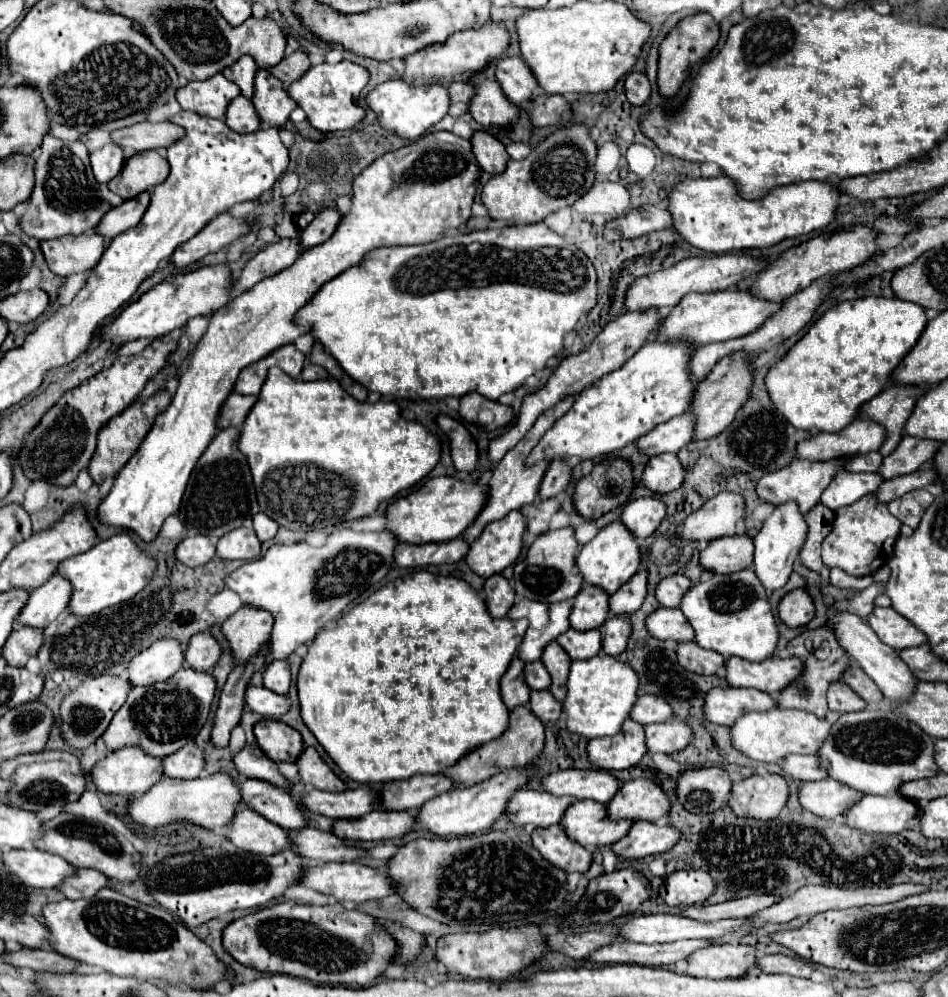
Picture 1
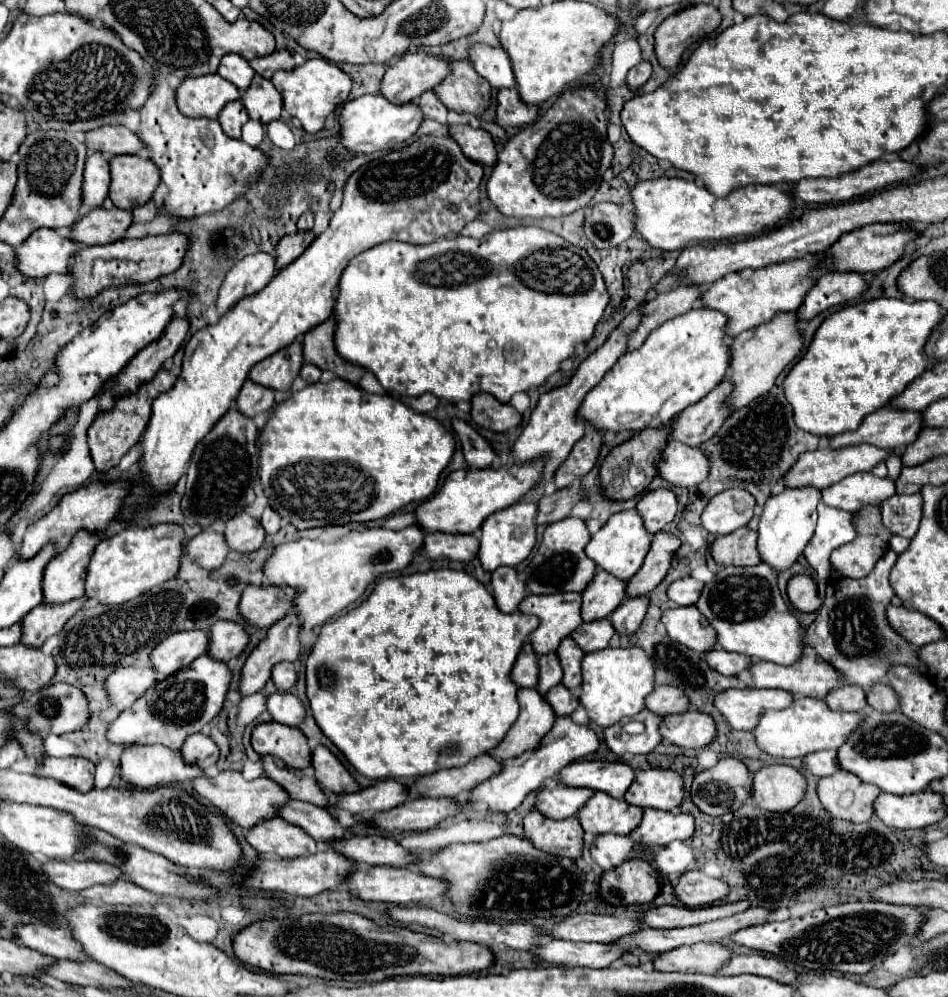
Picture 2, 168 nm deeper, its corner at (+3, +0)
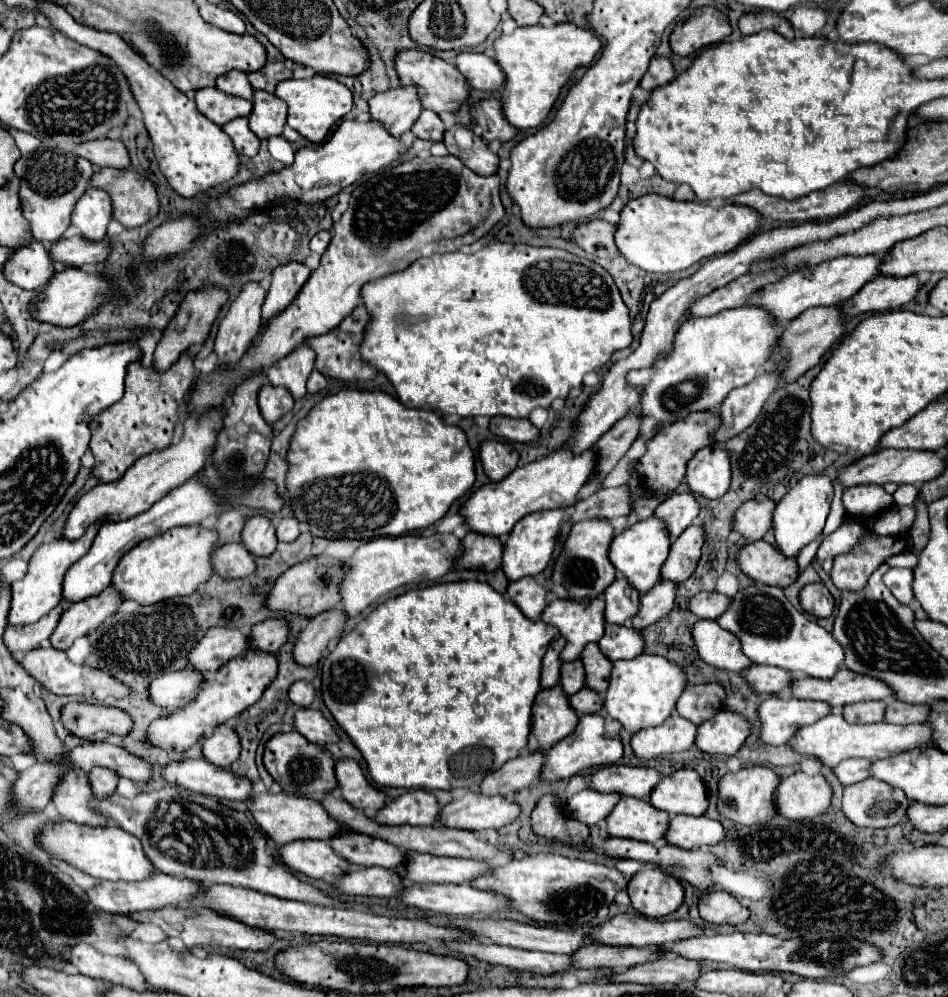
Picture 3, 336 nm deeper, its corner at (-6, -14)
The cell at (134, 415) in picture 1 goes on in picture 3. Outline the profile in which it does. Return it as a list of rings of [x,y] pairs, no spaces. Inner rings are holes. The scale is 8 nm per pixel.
[[[189,352],[165,372],[157,372],[153,366],[143,366],[139,360],[127,368],[125,378],[125,396],[117,404],[105,408],[97,414],[91,424],[91,452],[95,458],[93,476],[101,482],[119,480],[125,470],[141,456],[165,450],[173,440],[175,420],[179,406],[185,402],[185,396],[195,380],[195,366]]]

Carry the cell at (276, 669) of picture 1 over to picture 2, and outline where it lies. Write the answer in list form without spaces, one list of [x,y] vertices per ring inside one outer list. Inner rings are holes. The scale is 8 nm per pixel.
[[[282,662],[272,668],[272,682],[280,692],[290,690],[296,684],[296,670],[292,662]]]

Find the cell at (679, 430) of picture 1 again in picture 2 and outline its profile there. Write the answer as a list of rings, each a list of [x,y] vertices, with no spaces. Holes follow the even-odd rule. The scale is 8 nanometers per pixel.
[[[724,380],[700,402],[682,410],[670,424],[670,440],[680,440],[688,446],[700,446],[708,438],[712,438],[730,416],[728,410],[724,410],[724,400],[730,390],[732,384]]]

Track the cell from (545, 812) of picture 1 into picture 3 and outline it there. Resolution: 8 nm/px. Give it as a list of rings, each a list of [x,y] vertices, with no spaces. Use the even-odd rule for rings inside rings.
[[[587,788],[567,800],[567,810],[575,820],[587,826],[595,826],[599,820],[609,816],[619,800],[621,794],[601,794],[593,788]]]

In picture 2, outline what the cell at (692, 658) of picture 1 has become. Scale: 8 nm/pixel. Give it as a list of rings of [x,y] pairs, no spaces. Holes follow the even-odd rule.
[[[712,648],[710,652],[704,654],[704,660],[708,662],[708,666],[712,666],[712,670],[716,670],[724,676],[736,676],[738,672],[742,672],[750,666],[750,658],[746,658],[744,654],[726,652],[722,648]]]

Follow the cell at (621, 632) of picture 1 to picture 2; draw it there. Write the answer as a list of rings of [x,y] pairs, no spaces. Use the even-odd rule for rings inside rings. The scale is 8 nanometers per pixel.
[[[628,598],[626,602],[622,602],[610,616],[616,634],[632,636],[642,624],[646,608],[648,608],[648,598]]]

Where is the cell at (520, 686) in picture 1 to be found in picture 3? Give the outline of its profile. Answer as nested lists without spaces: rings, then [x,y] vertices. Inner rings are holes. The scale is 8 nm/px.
[[[549,646],[545,658],[543,658],[543,670],[541,670],[541,686],[543,688],[551,688],[559,682],[559,674],[561,674],[561,658],[559,658],[559,650],[555,646]]]

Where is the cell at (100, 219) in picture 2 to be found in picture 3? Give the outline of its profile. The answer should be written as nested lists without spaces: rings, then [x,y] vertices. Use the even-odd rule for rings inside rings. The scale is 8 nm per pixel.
[[[73,236],[67,240],[59,240],[49,246],[49,254],[53,260],[53,268],[85,268],[85,264],[99,264],[109,256],[109,244],[89,242],[81,236]]]

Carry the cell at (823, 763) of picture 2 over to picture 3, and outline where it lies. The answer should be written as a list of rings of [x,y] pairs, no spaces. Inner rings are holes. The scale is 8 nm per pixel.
[[[857,758],[843,760],[839,766],[835,766],[835,774],[843,786],[857,784],[857,782],[863,782],[869,778],[871,764],[873,764],[873,760],[857,760]]]

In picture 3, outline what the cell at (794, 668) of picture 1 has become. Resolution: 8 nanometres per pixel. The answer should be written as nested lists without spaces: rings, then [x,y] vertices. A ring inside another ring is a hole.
[[[841,668],[833,678],[799,678],[791,684],[795,698],[801,700],[823,700],[831,706],[845,706],[863,700],[889,700],[895,696],[889,684],[857,674],[853,670]]]

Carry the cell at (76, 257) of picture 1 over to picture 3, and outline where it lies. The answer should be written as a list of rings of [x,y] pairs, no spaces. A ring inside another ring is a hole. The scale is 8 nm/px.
[[[33,242],[25,248],[19,248],[9,256],[3,268],[5,278],[25,290],[43,288],[53,276],[53,262],[49,250],[41,242]]]

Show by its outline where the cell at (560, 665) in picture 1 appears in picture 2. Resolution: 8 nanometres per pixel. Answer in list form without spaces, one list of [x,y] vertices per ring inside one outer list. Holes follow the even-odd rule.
[[[564,638],[564,642],[560,642],[558,650],[556,650],[556,656],[560,658],[560,666],[564,670],[564,678],[562,678],[562,684],[572,692],[576,694],[576,688],[580,692],[580,680],[582,680],[582,674],[580,674],[580,660],[584,656],[584,652],[574,644],[572,638]]]

